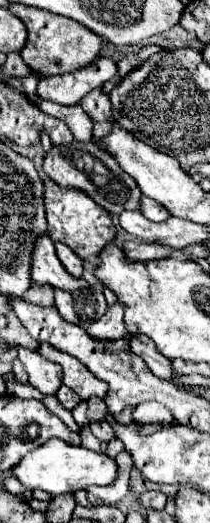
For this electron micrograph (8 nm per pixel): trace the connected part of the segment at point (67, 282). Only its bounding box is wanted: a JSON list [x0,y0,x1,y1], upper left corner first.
[30,235,88,291]

